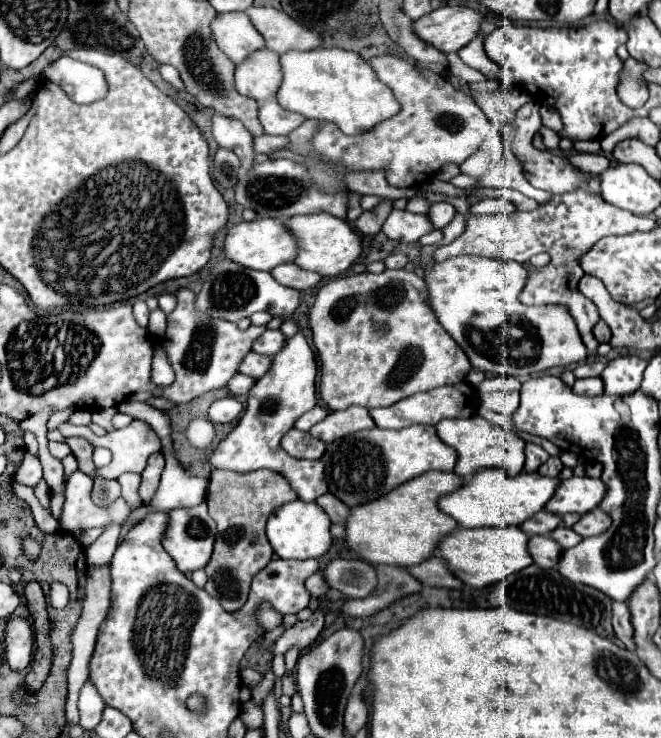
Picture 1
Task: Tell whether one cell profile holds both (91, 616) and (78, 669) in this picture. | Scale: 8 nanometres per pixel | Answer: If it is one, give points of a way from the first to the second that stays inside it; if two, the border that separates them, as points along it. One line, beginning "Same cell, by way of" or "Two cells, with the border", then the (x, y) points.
Same cell, by way of (82, 643)

